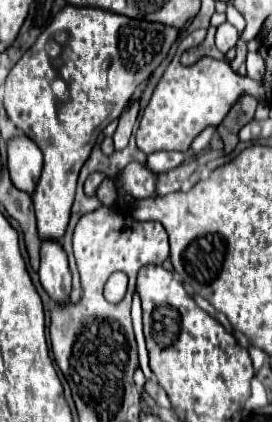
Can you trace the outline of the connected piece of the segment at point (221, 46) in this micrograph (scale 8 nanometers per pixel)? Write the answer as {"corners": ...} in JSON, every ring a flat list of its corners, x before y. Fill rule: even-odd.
{"corners":[[224,22,224,24,218,26,218,32,216,32,216,48,220,52,226,54,230,48,234,48,236,40,238,40,238,30,230,22]]}

